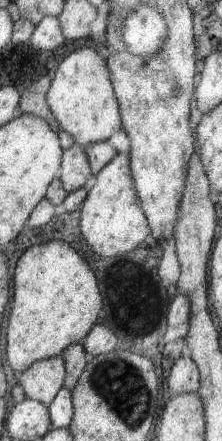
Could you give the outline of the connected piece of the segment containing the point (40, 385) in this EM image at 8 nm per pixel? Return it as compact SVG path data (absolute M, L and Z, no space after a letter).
M53 357L35 363L35 367L25 373L21 387L25 389L27 399L39 401L49 407L57 399L61 389L65 389L67 375L67 357Z

